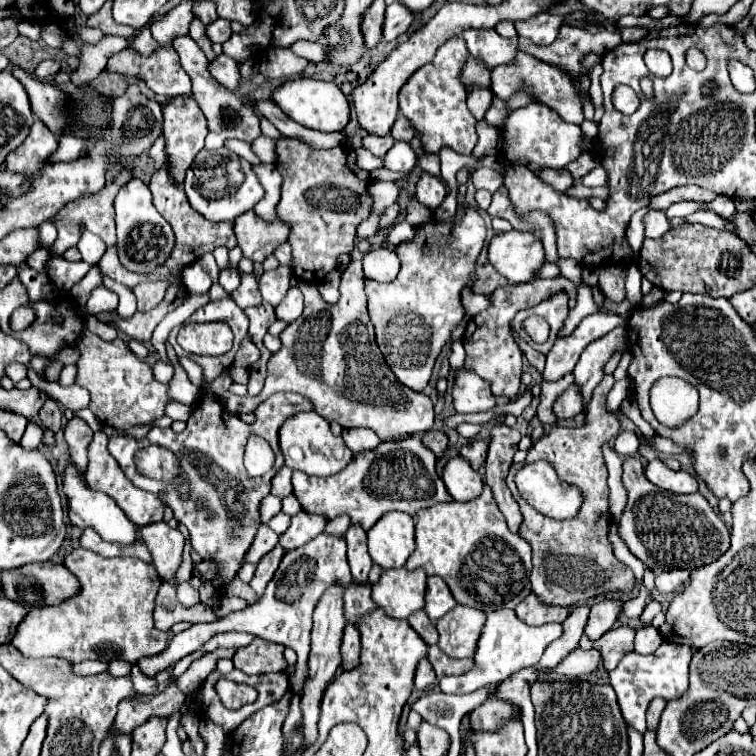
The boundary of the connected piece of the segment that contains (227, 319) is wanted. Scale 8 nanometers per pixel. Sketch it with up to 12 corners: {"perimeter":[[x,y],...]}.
{"perimeter":[[231,297],[209,301],[187,323],[223,321],[235,335],[233,353],[247,335],[249,319]]}

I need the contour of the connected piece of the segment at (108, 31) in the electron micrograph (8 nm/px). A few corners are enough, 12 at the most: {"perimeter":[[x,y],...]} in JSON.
{"perimeter":[[111,1],[101,13],[87,19],[89,27],[105,35],[130,37],[134,29],[115,23],[111,17]]}

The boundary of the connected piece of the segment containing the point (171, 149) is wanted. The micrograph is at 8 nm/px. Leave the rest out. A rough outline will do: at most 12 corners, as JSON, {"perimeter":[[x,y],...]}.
{"perimeter":[[175,97],[163,109],[167,171],[185,171],[209,133],[201,107]]}

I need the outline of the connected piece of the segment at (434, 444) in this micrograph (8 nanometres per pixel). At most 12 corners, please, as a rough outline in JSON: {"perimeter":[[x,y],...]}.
{"perimeter":[[427,431],[423,443],[441,459],[449,439],[443,431]]}

